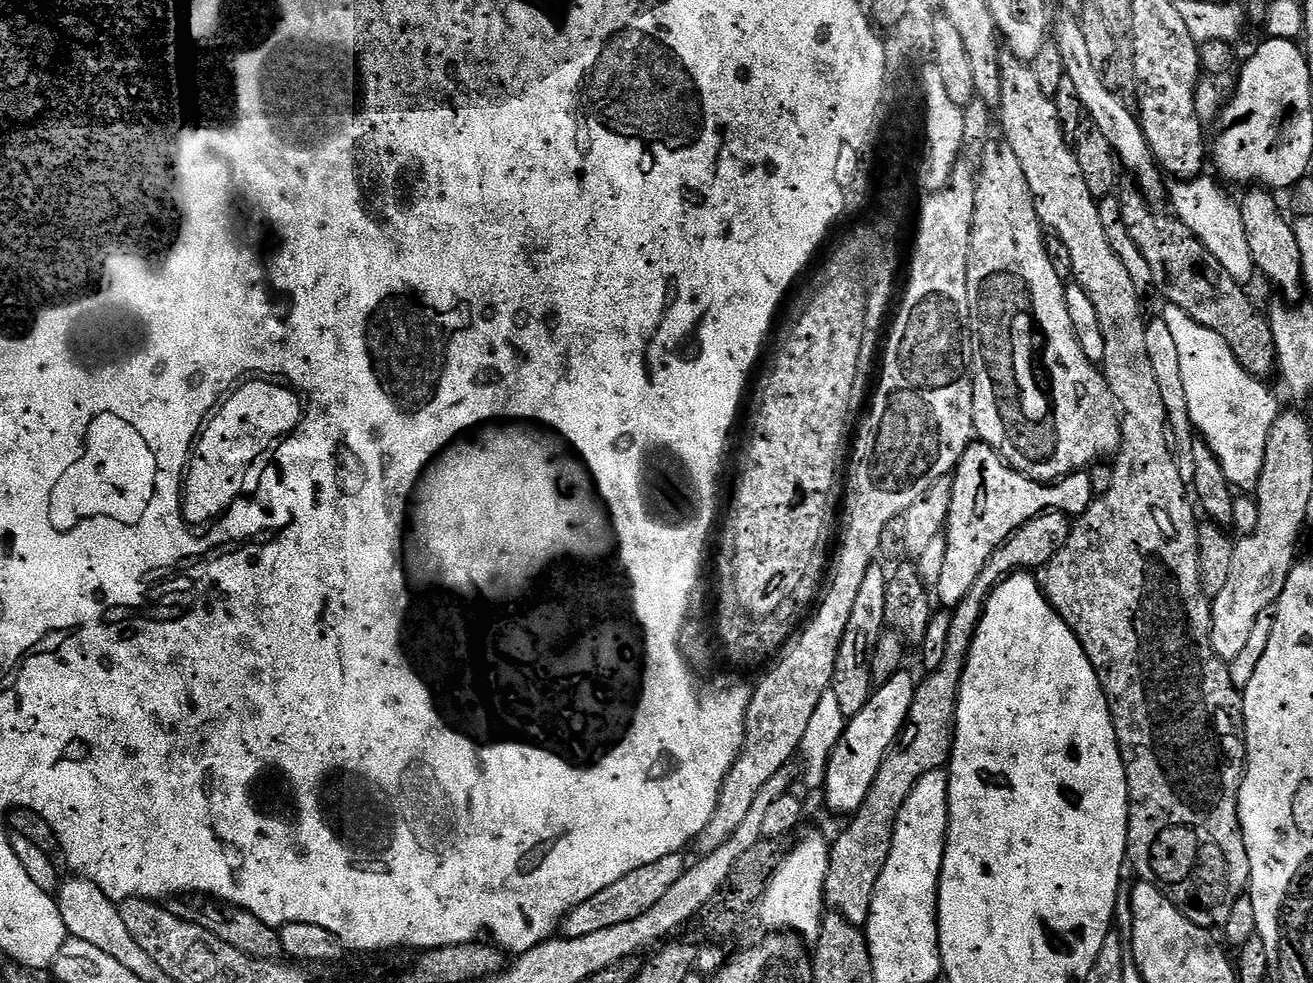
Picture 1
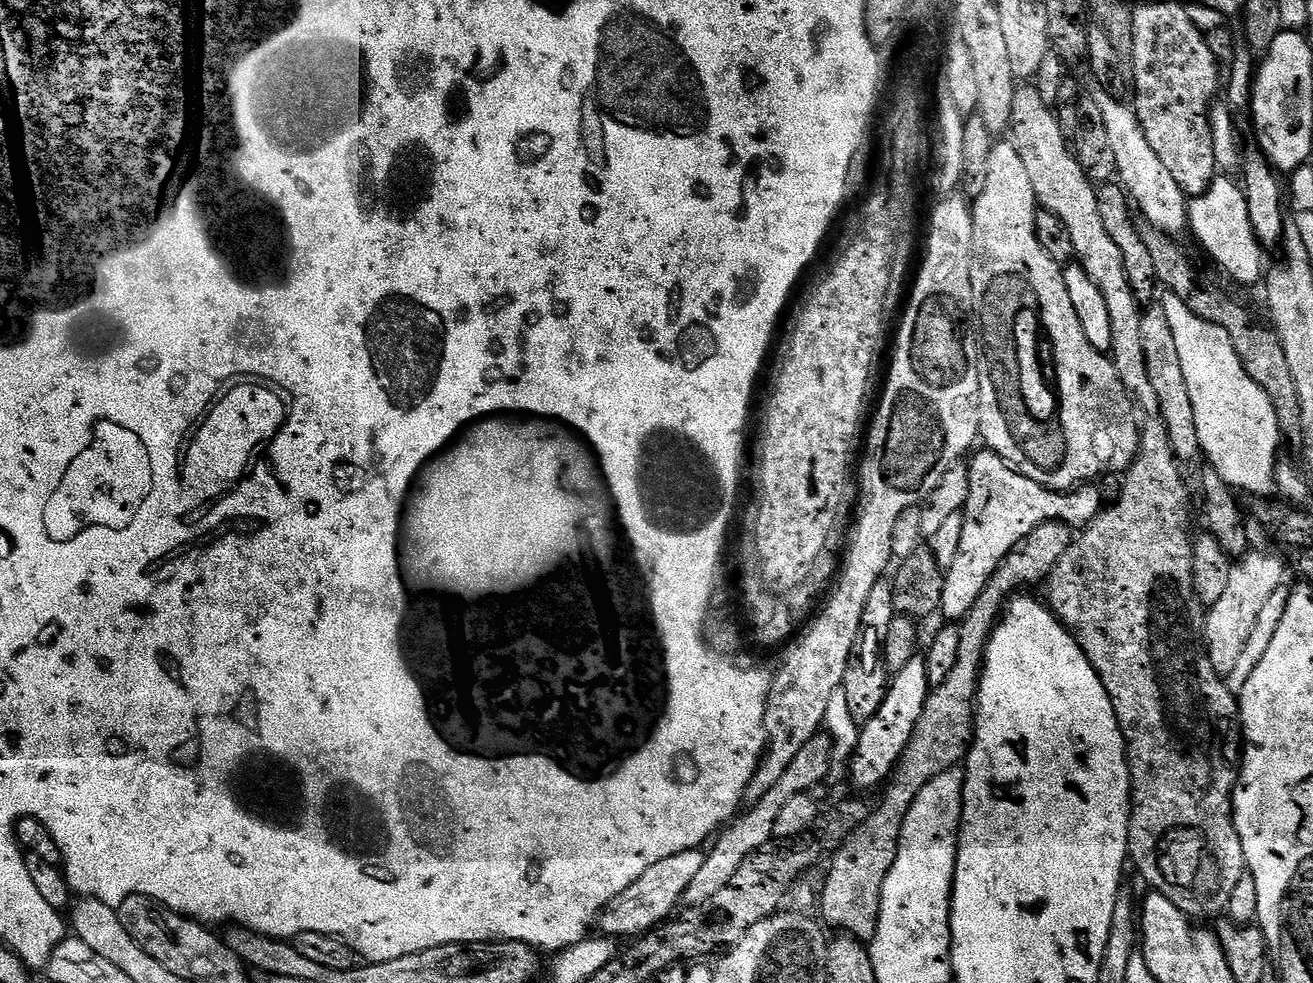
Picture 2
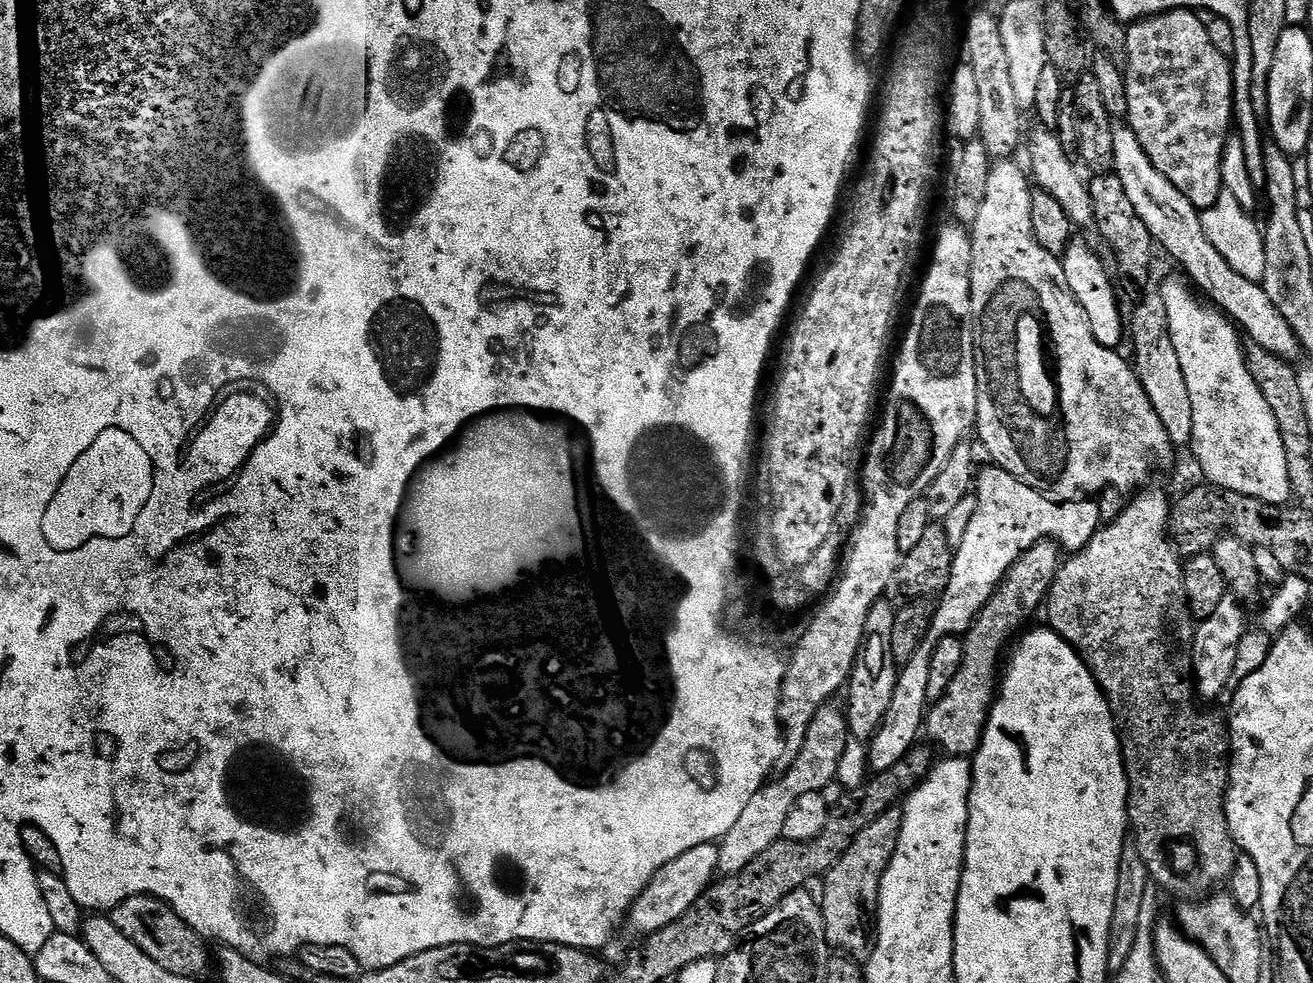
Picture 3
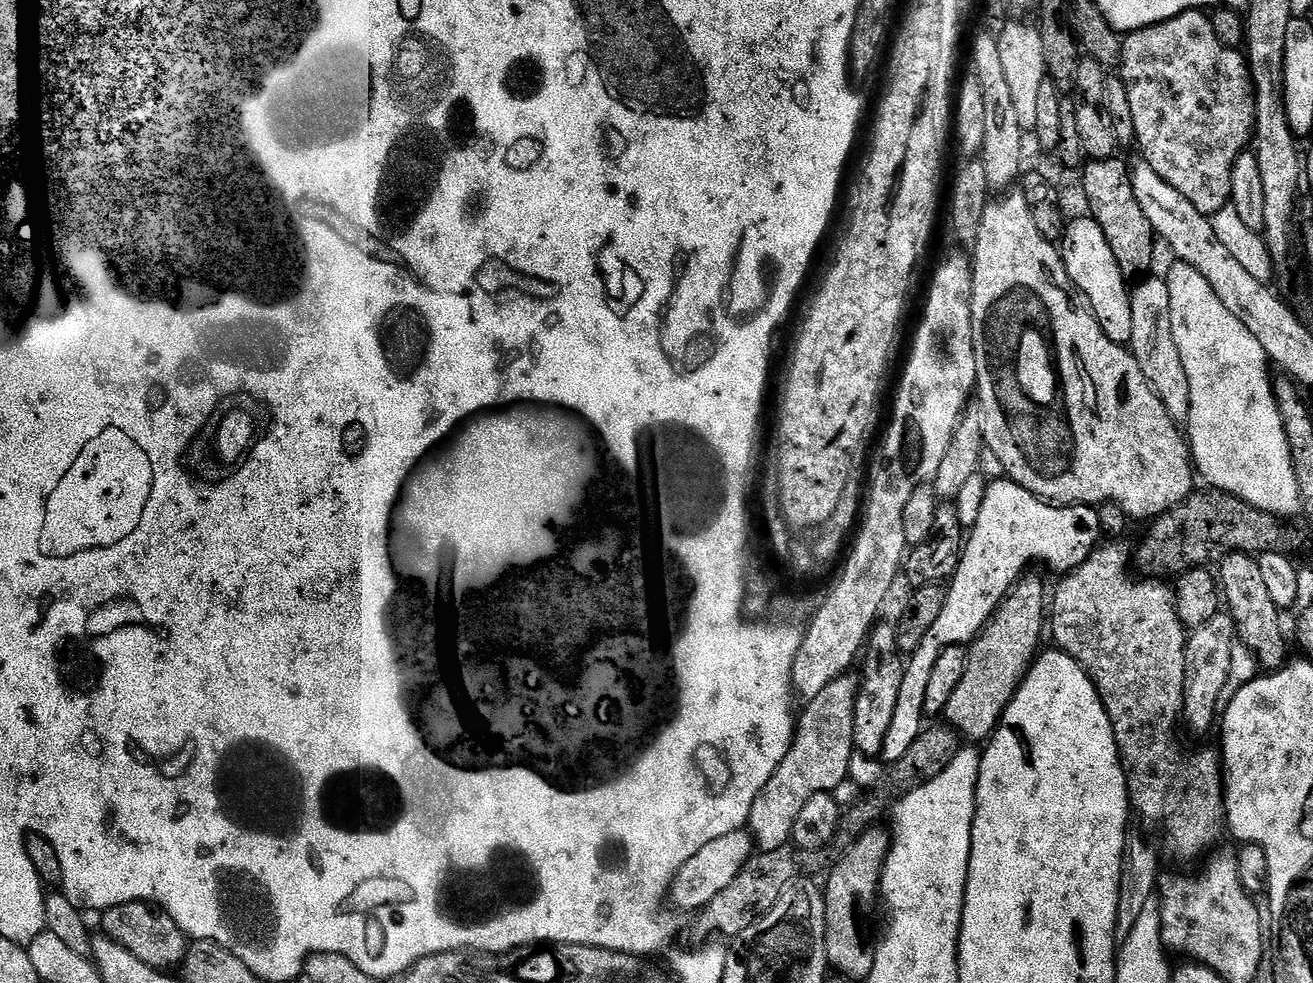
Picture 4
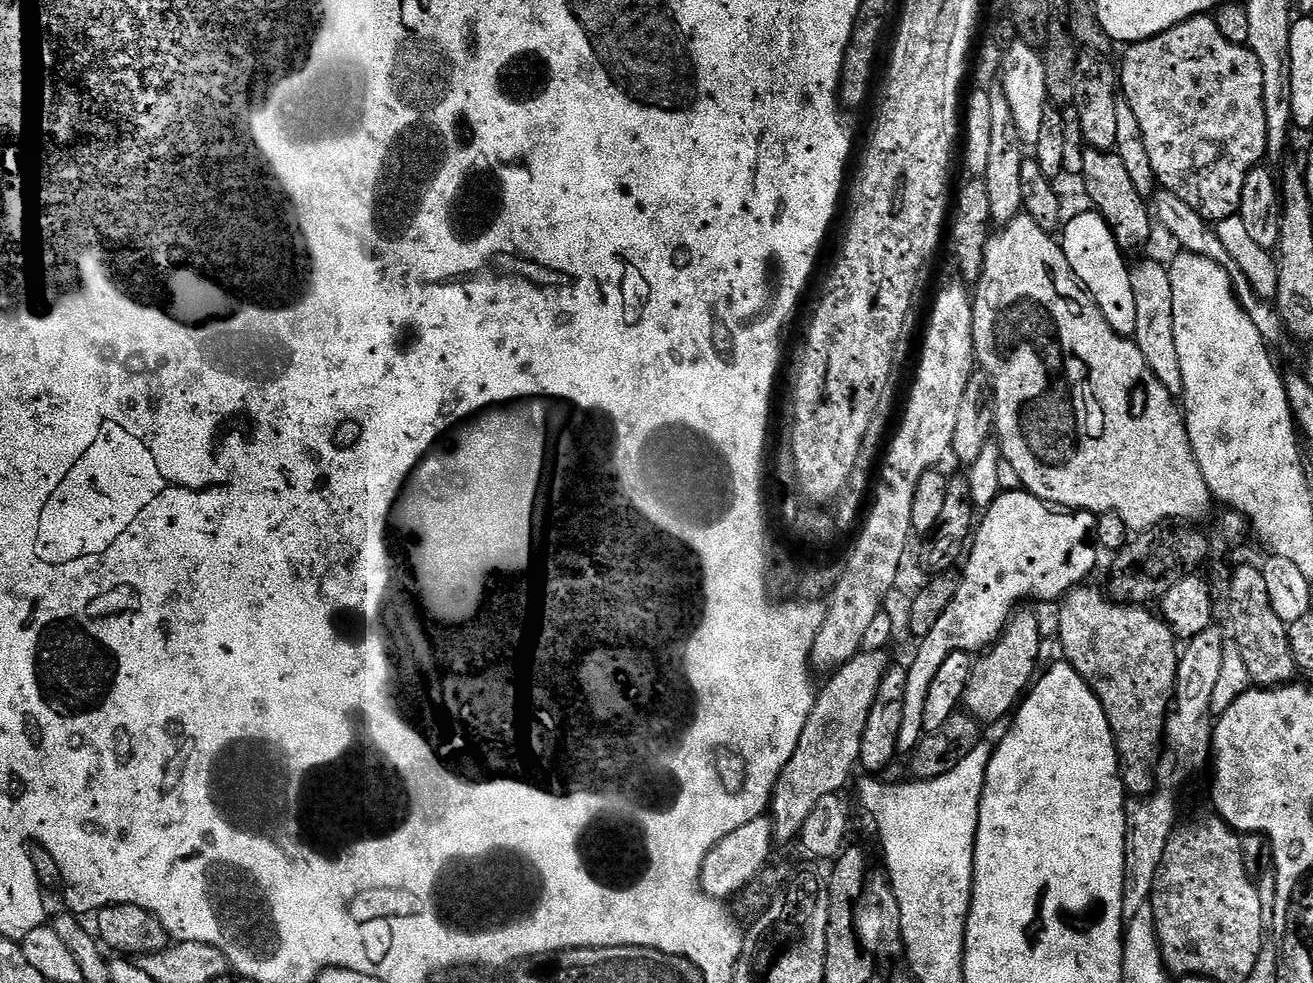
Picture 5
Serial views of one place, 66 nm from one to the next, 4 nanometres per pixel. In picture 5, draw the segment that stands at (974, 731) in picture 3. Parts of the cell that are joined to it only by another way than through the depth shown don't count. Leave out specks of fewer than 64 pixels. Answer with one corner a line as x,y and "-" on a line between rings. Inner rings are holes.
1017,611
1013,615
996,643
972,665
972,677
966,686
963,707
981,725
988,726
995,720
1002,719
1004,715
1007,717
1019,705
1037,675
1036,663
1040,660
1040,620
1034,613
1024,611

